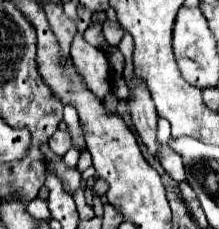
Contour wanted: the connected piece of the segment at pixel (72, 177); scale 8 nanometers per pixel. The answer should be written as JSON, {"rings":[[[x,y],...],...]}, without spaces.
{"rings":[[[58,161],[56,165],[46,163],[46,171],[62,171],[60,181],[62,181],[64,189],[68,189],[70,193],[74,193],[80,187],[80,171],[76,167],[68,167],[62,161]]]}

